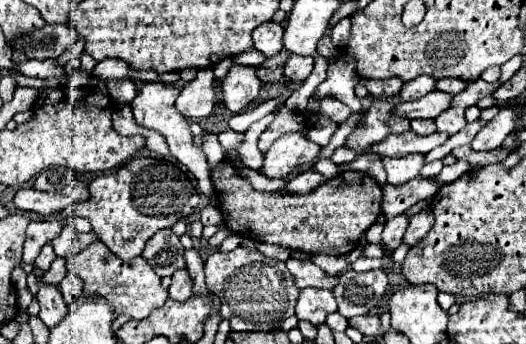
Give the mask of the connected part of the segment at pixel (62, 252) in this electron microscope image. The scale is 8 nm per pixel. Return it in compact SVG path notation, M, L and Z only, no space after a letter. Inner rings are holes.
M68 224L68 226L64 226L62 234L56 240L52 240L52 246L54 246L56 256L70 258L72 254L78 254L80 250L84 250L84 246L88 246L94 240L96 240L96 234L94 232L82 234L72 224Z

